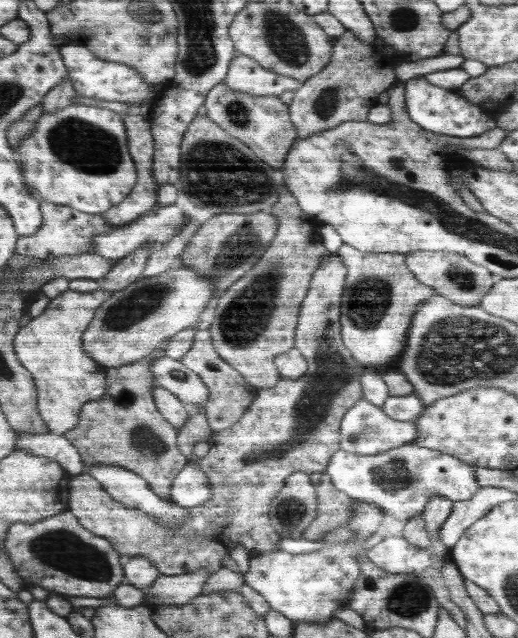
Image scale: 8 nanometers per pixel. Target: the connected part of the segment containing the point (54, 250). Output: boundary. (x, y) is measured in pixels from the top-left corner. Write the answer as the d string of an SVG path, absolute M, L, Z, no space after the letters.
M47 200L40 201L40 212L43 214L43 224L37 233L31 236L21 236L17 241L17 253L30 255L43 261L50 261L60 255L76 256L94 251L94 239L97 234L107 234L115 227L104 220L101 214L83 213L66 205L57 205Z

